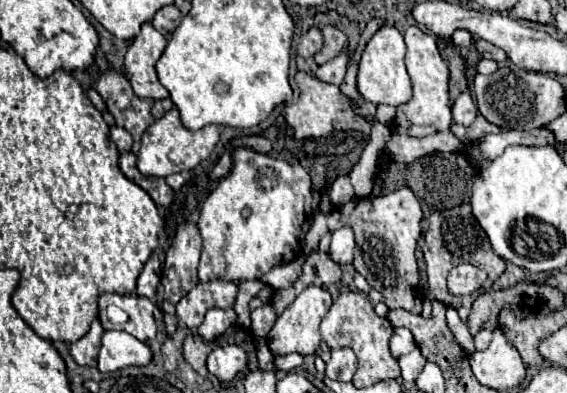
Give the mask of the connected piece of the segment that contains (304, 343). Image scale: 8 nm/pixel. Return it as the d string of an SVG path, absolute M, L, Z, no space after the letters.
M308 286L306 290L302 290L296 300L278 316L274 328L268 334L268 346L272 350L272 354L290 354L290 352L298 352L298 354L314 354L316 348L320 346L320 320L324 318L324 314L328 312L332 304L332 296L326 288L322 286Z

